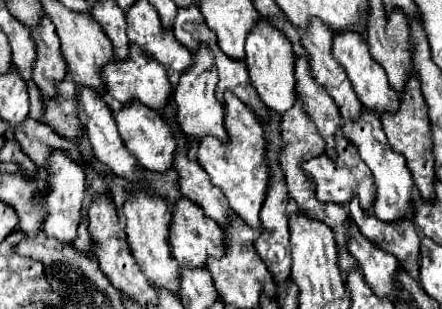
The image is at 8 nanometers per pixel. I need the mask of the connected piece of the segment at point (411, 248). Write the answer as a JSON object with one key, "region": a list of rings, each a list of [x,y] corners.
{"region":[[[351,198],[349,212],[365,238],[375,242],[381,250],[395,254],[401,268],[415,280],[419,278],[419,234],[411,218],[397,218],[393,222],[377,220],[375,214],[359,206],[359,198]]]}

